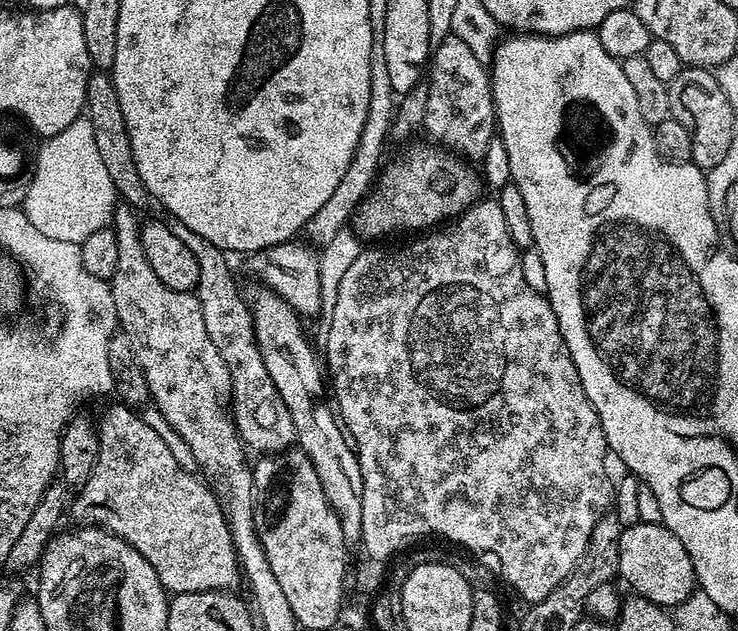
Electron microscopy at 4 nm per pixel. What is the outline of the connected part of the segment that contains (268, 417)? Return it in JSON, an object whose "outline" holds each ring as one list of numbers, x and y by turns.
{"outline":[[172,220,171,225,174,234,178,234,182,243,198,258,198,282,194,295,200,300,202,318,206,318,206,334,210,334,210,342,214,342,218,354,222,354,226,370,230,370,230,412,243,447,248,450,253,448,256,454,287,452,296,444,294,418,290,418,290,410,286,410,286,402,282,402,282,394,278,394,278,386,274,386,274,378,270,378,262,363,262,354,258,354,252,315,238,284,236,288,232,268,228,265,229,257,218,246,214,246,214,242,206,242,202,234,194,234,190,226,177,220]]}

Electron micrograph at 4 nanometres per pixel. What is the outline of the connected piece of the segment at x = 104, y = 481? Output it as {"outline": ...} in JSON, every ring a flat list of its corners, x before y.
{"outline":[[113,402,104,412,104,417,98,420,98,431,100,441,98,442,98,458,94,462,94,470,90,470,90,482,75,493,76,501,71,501,70,516,80,520,76,522,87,522,92,526,103,526,107,531,113,532,115,536,121,536,127,544,134,546,150,566,154,566,154,574,162,582,165,592,175,594,178,592,212,592,212,591,233,591,242,582,242,571,239,559,236,555,236,548,233,546,232,534,229,531,228,520,221,501,217,494,199,475,192,475,182,470,170,452,166,442,158,436,157,431,144,423,141,413,133,410,129,405]]}

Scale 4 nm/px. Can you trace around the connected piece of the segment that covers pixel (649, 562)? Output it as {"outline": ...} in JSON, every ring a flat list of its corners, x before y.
{"outline":[[642,523,627,525,618,546,619,556,619,577,623,578,630,584,630,589,635,595,640,595,650,602,654,602,660,607,675,608,681,604,686,597,695,591,696,583,693,574,693,563,690,562,690,556,682,542,663,524]]}

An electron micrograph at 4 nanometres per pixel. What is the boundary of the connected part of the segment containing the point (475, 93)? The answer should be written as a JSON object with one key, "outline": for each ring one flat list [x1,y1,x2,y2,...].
{"outline":[[449,35,430,54,427,71,429,100,426,102,423,131,428,131,439,147,469,162,483,161,486,146,497,135,496,107,492,101,492,77,469,46]]}

